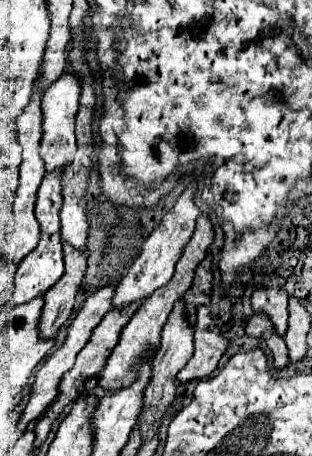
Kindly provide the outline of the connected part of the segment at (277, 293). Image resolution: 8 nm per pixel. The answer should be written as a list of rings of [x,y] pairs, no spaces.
[[[261,288],[251,298],[253,310],[265,312],[275,322],[279,336],[287,332],[287,318],[289,318],[287,300],[289,300],[289,294],[283,288]]]

